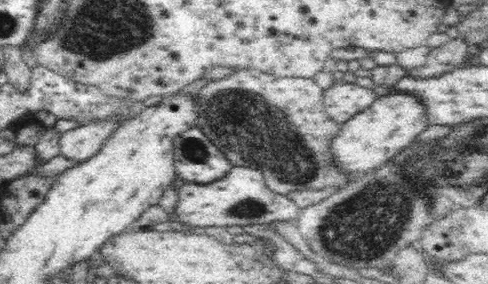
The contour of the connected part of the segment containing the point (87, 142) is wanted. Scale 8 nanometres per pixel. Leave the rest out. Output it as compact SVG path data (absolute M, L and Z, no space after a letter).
M115 119L112 121L94 121L64 132L59 142L60 153L72 163L86 161L96 155L116 131Z

